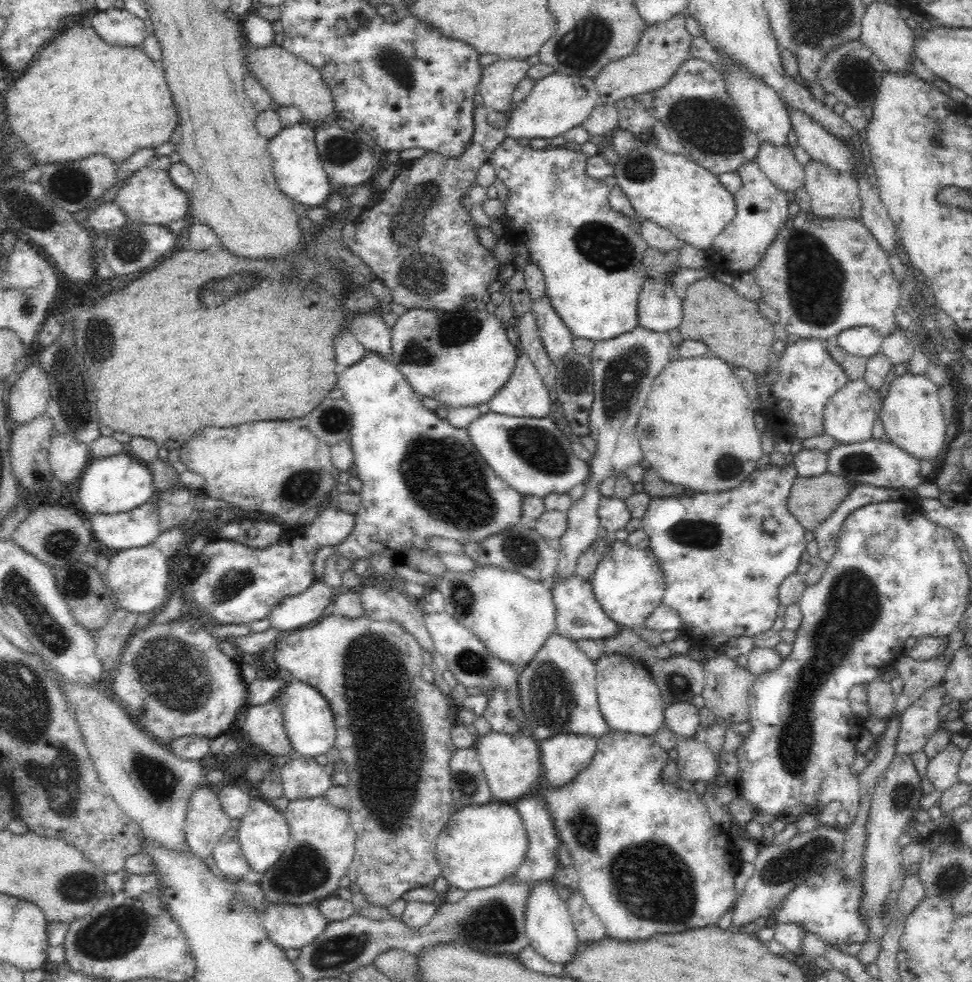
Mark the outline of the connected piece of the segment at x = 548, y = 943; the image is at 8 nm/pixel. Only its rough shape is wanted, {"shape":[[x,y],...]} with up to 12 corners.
{"shape":[[551,879],[532,882],[525,931],[544,959],[564,966],[579,946]]}

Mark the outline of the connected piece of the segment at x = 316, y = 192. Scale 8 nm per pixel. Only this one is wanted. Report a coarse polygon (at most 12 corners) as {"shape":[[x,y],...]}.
{"shape":[[284,127],[269,139],[280,190],[323,205],[333,191],[315,127]]}

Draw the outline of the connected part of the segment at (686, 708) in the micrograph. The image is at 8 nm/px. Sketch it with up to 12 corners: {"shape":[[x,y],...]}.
{"shape":[[692,703],[665,707],[665,726],[680,738],[700,728],[699,709]]}

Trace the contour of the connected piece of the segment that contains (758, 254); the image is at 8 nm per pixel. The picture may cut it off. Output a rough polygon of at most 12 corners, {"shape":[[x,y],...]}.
{"shape":[[756,161],[736,168],[736,212],[710,256],[749,272],[788,220]]}

